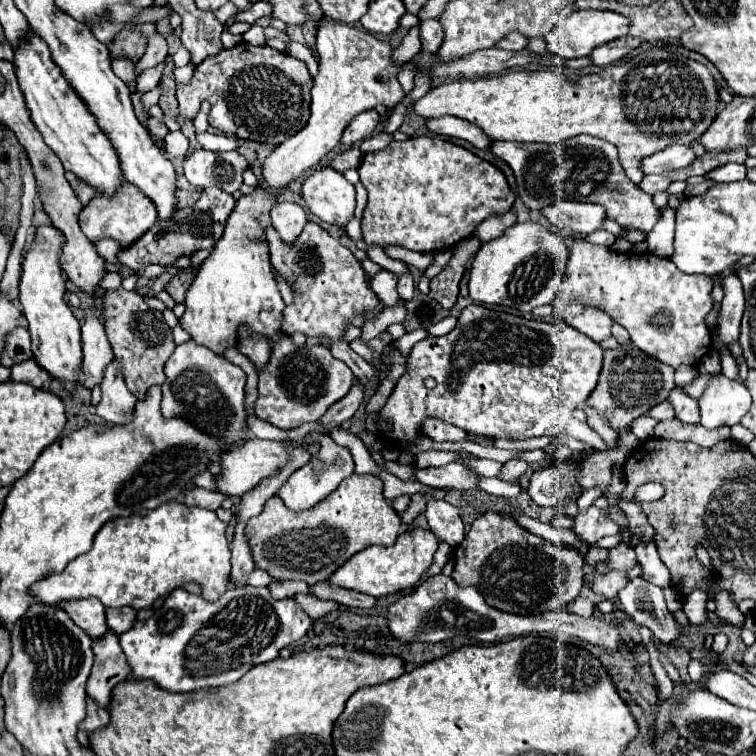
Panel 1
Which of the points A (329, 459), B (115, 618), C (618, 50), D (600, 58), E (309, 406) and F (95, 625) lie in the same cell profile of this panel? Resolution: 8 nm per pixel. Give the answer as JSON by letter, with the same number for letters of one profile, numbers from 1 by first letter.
{"A":1,"B":2,"C":3,"D":3,"E":4,"F":5}

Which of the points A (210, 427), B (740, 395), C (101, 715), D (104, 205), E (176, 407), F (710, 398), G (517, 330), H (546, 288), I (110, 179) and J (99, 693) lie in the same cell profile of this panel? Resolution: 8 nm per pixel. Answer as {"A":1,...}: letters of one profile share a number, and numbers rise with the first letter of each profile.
{"A":1,"B":2,"C":3,"D":4,"E":1,"F":2,"G":5,"H":6,"I":7,"J":8}

